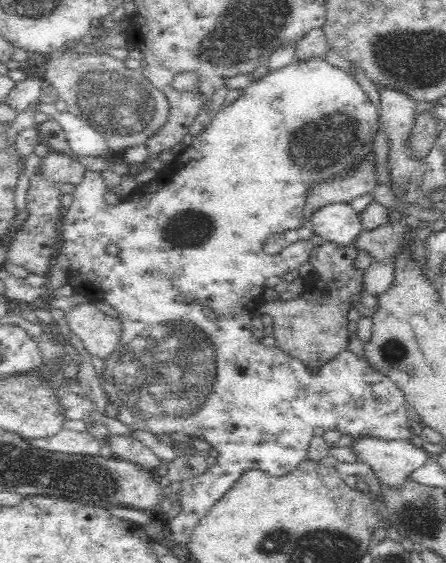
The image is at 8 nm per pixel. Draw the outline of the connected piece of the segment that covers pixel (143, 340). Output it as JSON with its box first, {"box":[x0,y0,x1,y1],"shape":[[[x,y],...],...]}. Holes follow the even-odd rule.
{"box":[58,59,424,545],"shape":[[[312,59],[306,63],[296,63],[280,69],[280,71],[267,72],[264,77],[250,81],[243,89],[238,99],[231,105],[216,113],[211,123],[200,133],[193,137],[192,143],[175,155],[166,167],[168,175],[167,183],[158,183],[156,178],[139,184],[128,196],[117,205],[109,205],[104,202],[103,195],[110,190],[104,177],[92,170],[87,170],[80,183],[76,184],[72,191],[72,203],[68,209],[63,209],[58,224],[59,234],[58,249],[68,256],[70,262],[68,270],[69,285],[74,293],[86,295],[90,301],[106,301],[114,311],[118,311],[117,321],[120,322],[117,346],[104,358],[104,371],[102,371],[102,391],[110,405],[116,405],[116,419],[126,425],[130,431],[144,431],[150,435],[174,435],[174,433],[186,433],[190,438],[206,441],[218,453],[217,463],[208,467],[206,473],[197,475],[196,478],[186,479],[180,483],[179,503],[182,511],[167,523],[168,536],[173,536],[173,541],[178,545],[186,545],[192,536],[193,530],[202,520],[202,517],[210,511],[224,494],[226,494],[242,475],[260,470],[272,478],[282,478],[294,474],[299,466],[309,459],[310,445],[314,437],[314,429],[322,427],[334,429],[350,435],[355,439],[359,437],[372,437],[386,441],[408,440],[414,435],[422,435],[424,428],[422,421],[413,420],[406,408],[404,392],[398,384],[384,374],[382,370],[376,370],[372,364],[364,358],[360,358],[350,350],[342,351],[332,361],[311,375],[309,369],[298,359],[288,355],[277,345],[268,346],[262,339],[254,337],[252,331],[252,316],[257,304],[263,300],[264,280],[268,277],[280,277],[284,273],[298,270],[300,265],[309,262],[312,251],[315,248],[312,242],[302,243],[302,253],[280,253],[272,256],[265,254],[263,245],[266,239],[270,239],[284,231],[296,229],[303,222],[303,205],[305,193],[312,180],[331,178],[334,174],[343,174],[360,156],[372,150],[372,141],[376,131],[381,128],[379,120],[379,108],[374,105],[367,93],[362,90],[354,76],[348,72],[329,64],[324,59]],[[106,245],[116,245],[118,253],[108,255]]]}

